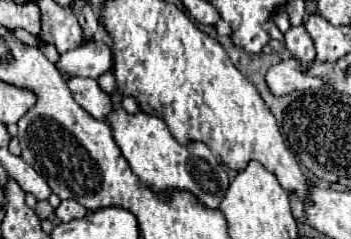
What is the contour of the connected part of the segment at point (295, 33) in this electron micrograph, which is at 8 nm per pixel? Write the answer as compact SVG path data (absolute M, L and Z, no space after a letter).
M303 26L289 28L289 30L285 32L283 44L285 44L285 48L293 54L293 58L297 58L303 66L307 66L307 64L311 64L311 62L315 60L313 40L309 38L309 34L305 32Z

